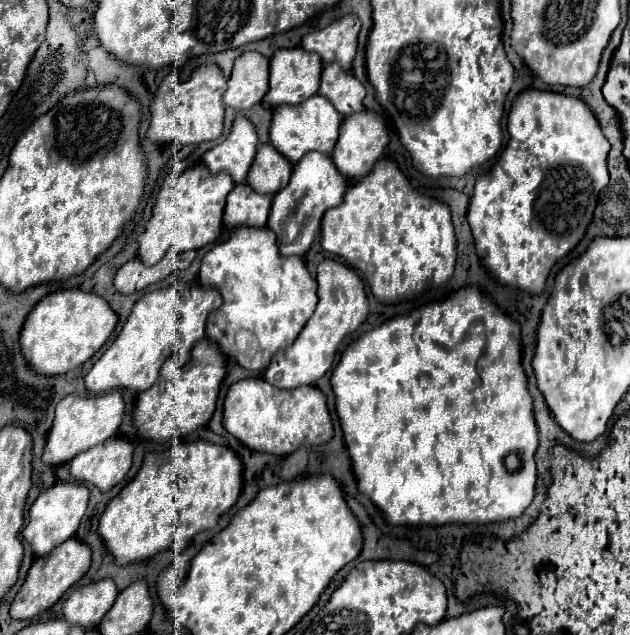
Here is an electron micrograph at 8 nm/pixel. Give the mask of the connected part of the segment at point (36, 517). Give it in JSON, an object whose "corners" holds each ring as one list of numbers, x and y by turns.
{"corners":[[56,482,54,486,50,486,48,490,44,490,36,502,30,506,30,518,28,524,22,530,22,536,26,538,26,542,32,546,36,556,46,556,50,554,56,546,60,546,64,540,72,538,78,530,78,524,86,512,86,504,88,504,88,488,84,484,76,484,76,482]]}

